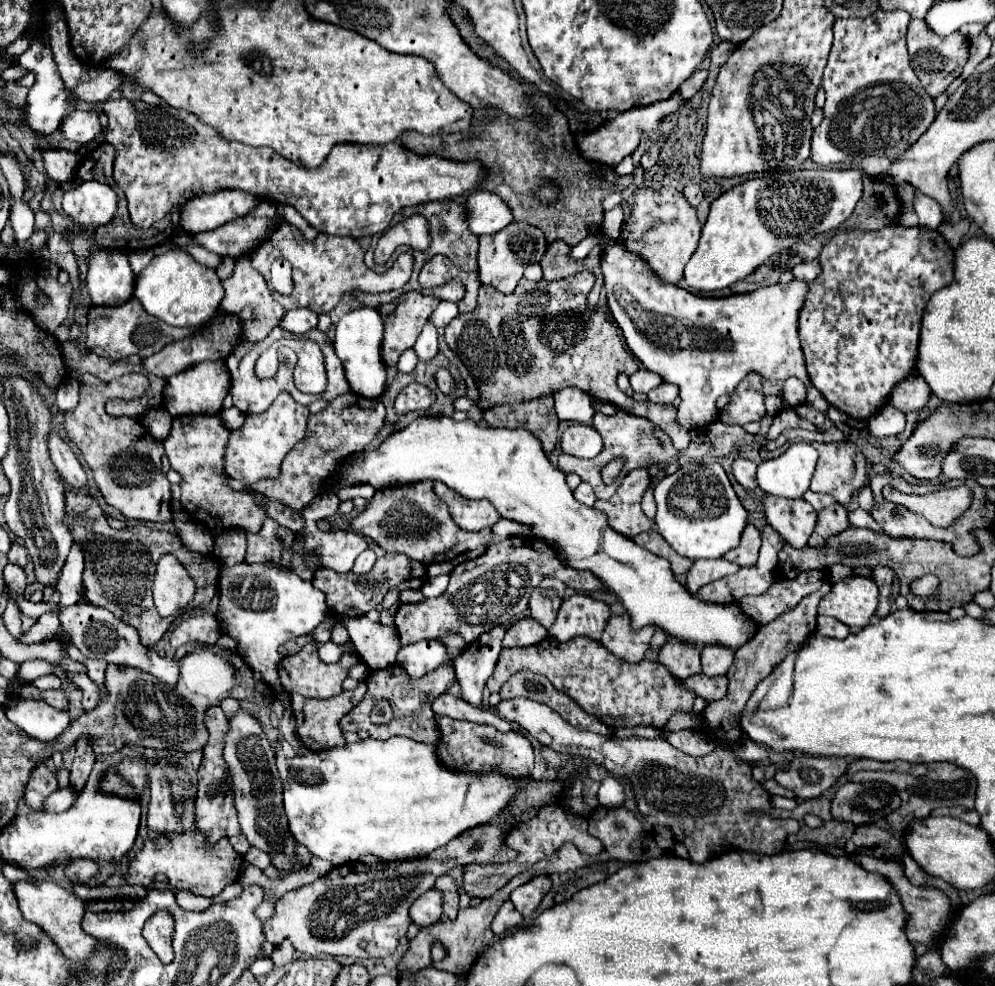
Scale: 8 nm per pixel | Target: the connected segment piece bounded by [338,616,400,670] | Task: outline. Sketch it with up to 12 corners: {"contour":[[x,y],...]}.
{"contour":[[366,616],[344,618],[350,640],[368,668],[396,662],[394,626]]}

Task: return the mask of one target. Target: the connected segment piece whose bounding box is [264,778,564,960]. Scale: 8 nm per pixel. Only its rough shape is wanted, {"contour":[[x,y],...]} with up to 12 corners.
{"contour":[[562,782],[406,862],[336,866],[276,898],[264,938],[356,960],[392,954],[408,908],[456,866],[514,860],[506,836]]}

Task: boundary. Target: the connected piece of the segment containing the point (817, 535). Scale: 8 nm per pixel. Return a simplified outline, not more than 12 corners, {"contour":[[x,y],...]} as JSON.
{"contour":[[842,504],[818,512],[808,544],[822,546],[848,526]]}

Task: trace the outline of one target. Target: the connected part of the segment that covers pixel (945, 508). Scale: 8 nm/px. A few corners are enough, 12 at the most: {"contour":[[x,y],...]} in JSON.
{"contour":[[966,486],[924,495],[895,492],[886,500],[924,516],[950,526],[970,506]]}

